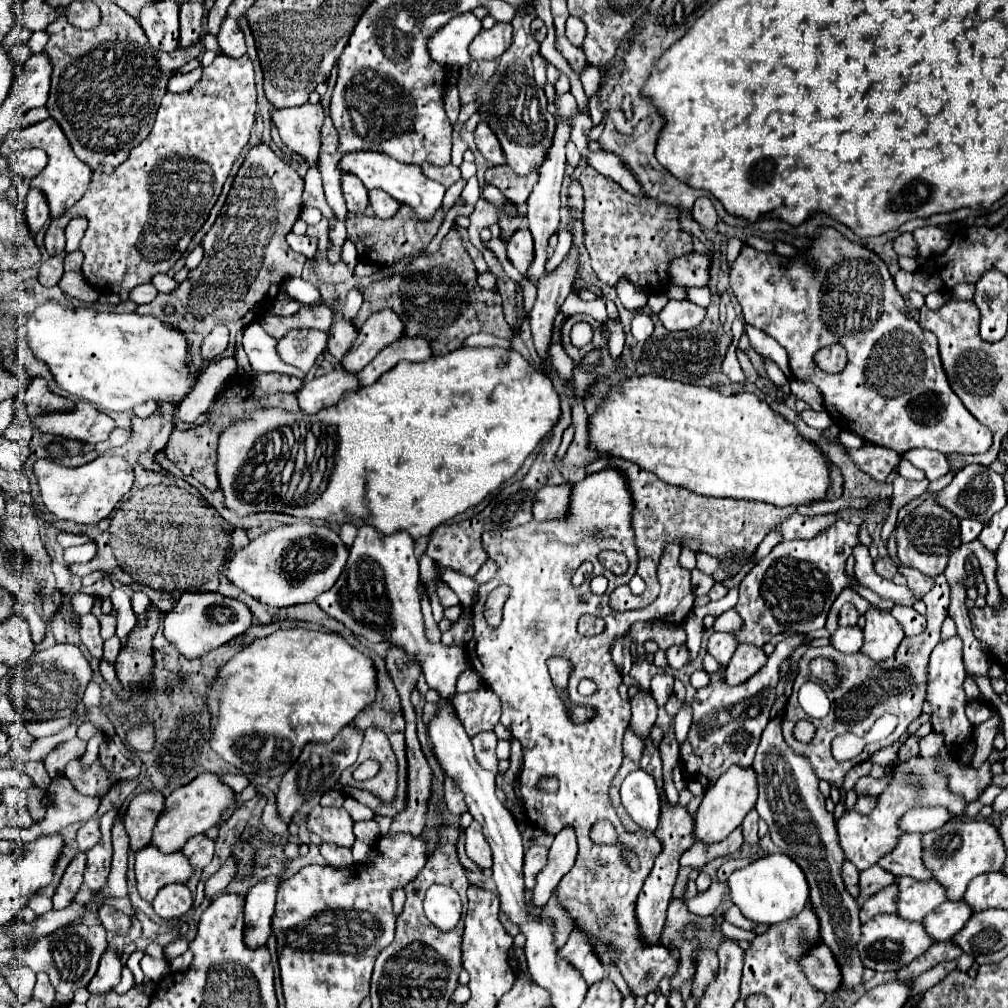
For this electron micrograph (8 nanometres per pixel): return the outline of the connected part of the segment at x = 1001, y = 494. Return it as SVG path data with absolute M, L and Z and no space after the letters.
M965 465L955 477L953 477L953 481L945 487L945 489L941 489L939 493L923 493L921 497L917 497L915 501L911 501L907 507L903 507L901 511L898 513L898 519L895 526L894 531L889 537L887 543L887 556L891 559L897 557L897 548L896 548L896 528L901 523L902 519L907 516L907 513L913 509L913 507L917 507L917 503L923 503L927 497L931 497L931 495L935 495L937 497L937 501L943 505L943 507L947 507L949 511L953 511L959 519L965 519L965 517L969 517L969 519L977 519L977 515L979 515L979 521L987 521L983 515L987 515L987 513L997 513L997 511L1001 511L1005 505L1007 505L1007 497L1005 497L1005 487L1003 487L1003 477L1001 475L997 475L997 473L993 473L989 467L983 467L983 465Z

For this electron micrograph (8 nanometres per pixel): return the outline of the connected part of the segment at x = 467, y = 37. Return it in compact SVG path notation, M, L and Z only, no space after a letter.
M461 13L453 17L441 31L437 31L427 47L429 55L435 63L441 65L467 65L471 61L469 57L469 43L475 39L475 35L481 31L481 21L473 13Z

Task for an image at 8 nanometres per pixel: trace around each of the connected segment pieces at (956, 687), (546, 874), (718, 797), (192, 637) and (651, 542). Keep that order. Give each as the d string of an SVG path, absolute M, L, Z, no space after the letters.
M953 637L939 643L929 659L929 683L927 683L927 701L931 705L931 727L933 733L941 733L945 737L945 745L963 747L971 737L971 723L965 717L967 697L963 693L963 681L967 677L963 655L961 655L961 639Z
M563 829L555 835L553 845L549 847L549 861L545 869L537 875L537 883L533 889L533 907L545 907L553 889L559 885L561 877L569 873L577 857L577 837L573 829Z
M729 767L713 787L705 791L705 797L701 801L701 807L695 813L695 829L693 837L703 843L703 845L713 845L723 841L731 831L735 831L745 815L755 807L757 801L757 775L753 769L743 769L743 767Z
M183 593L179 603L165 615L165 637L185 655L201 657L235 637L243 635L251 627L251 611L245 603L223 597L219 593Z
M609 459L607 467L617 469L625 475L629 483L629 493L633 495L633 533L637 543L639 562L637 574L646 583L643 595L635 597L637 601L631 603L649 603L657 598L660 584L657 579L657 565L661 559L661 551L665 545L679 543L681 547L689 547L691 551L703 551L721 559L721 567L715 571L715 581L725 581L737 575L737 567L757 549L757 545L765 539L765 535L783 523L795 507L779 509L775 505L765 505L759 501L737 501L737 499L715 499L715 497L701 497L693 495L687 489L663 483L653 473L643 471L635 463L623 459Z

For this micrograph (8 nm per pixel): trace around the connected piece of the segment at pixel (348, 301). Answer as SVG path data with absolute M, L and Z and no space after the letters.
M353 287L353 289L349 289L349 293L347 293L347 297L345 297L345 301L343 301L343 317L345 317L345 321L353 321L355 317L353 315L357 315L357 309L361 307L361 293L359 293L359 289L357 287Z

